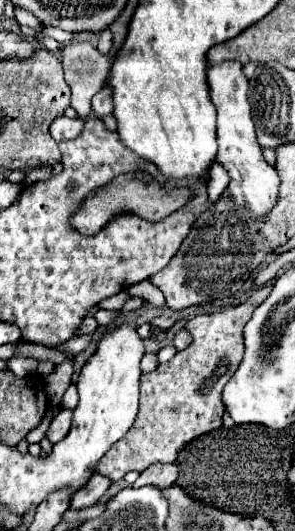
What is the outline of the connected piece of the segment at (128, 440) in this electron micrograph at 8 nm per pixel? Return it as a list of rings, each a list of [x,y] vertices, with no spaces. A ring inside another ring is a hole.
[[[272,283],[254,291],[252,297],[238,307],[222,313],[198,315],[188,321],[186,329],[192,333],[192,343],[184,351],[178,351],[168,363],[162,363],[152,373],[144,373],[140,377],[138,417],[126,437],[116,441],[94,467],[94,473],[102,473],[110,481],[118,481],[128,471],[142,473],[152,463],[174,463],[182,447],[194,437],[222,427],[222,415],[226,411],[222,403],[222,389],[242,361],[242,329],[246,321],[250,321],[250,313],[254,313],[270,291]]]

